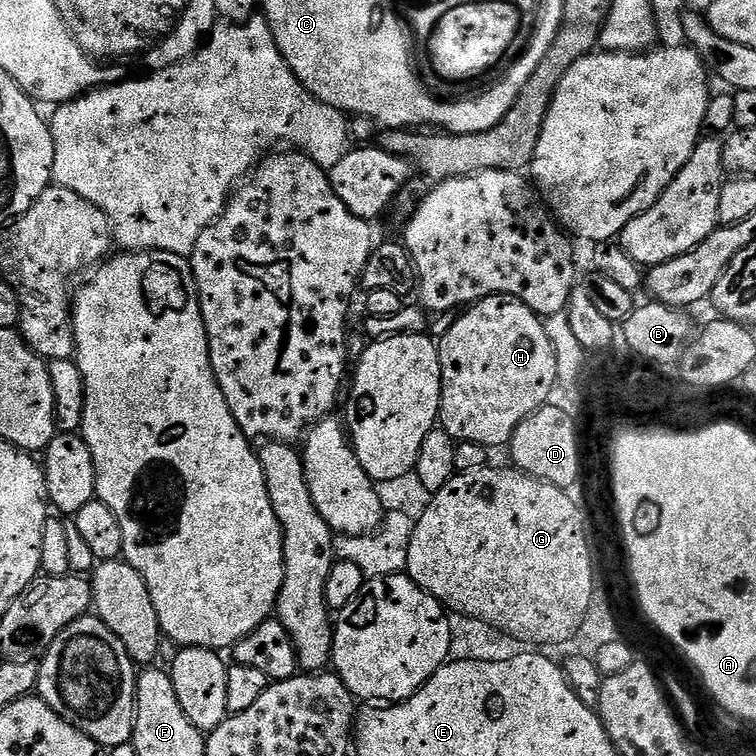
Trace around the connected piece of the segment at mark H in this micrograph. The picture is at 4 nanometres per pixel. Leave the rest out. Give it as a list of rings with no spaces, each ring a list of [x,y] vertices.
[[[487,296],[456,318],[448,333],[438,340],[442,370],[438,424],[457,442],[474,442],[495,450],[499,444],[507,445],[511,441],[514,430],[526,417],[549,403],[551,396],[548,395],[558,384],[554,346],[546,338],[544,320],[513,296]]]

